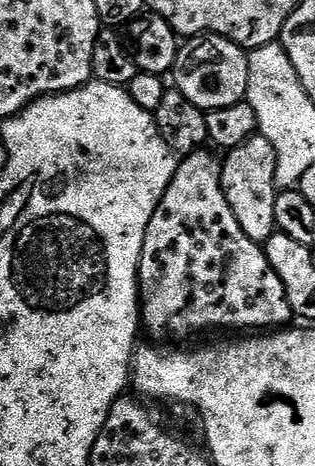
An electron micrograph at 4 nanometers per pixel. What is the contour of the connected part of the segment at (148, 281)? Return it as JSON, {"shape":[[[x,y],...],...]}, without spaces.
{"shape":[[[208,152],[189,153],[177,164],[174,179],[170,179],[150,227],[146,227],[140,256],[140,315],[143,328],[152,337],[192,337],[207,329],[272,331],[287,326],[294,317],[282,279],[270,267],[263,248],[238,227],[230,203],[226,203],[220,178],[221,158]]]}

